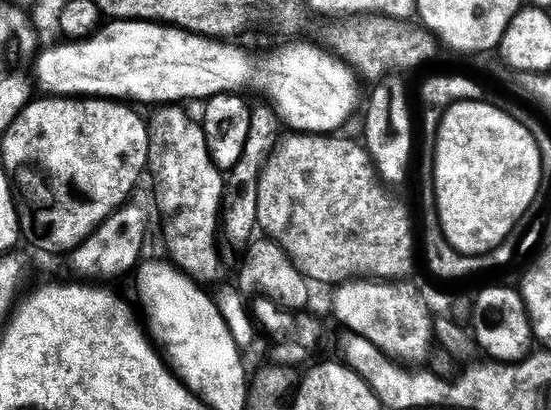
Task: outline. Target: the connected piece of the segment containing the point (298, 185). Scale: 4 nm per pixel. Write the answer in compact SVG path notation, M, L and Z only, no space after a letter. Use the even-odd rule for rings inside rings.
M294 134L291 135L285 143L284 141L266 158L266 165L259 177L259 181L257 183L257 194L255 194L254 201L256 203L256 215L257 215L257 224L258 228L260 229L260 232L262 231L266 234L264 235L268 240L271 240L273 243L275 243L276 246L282 248L284 252L286 252L290 264L297 268L299 272L301 272L304 275L304 278L309 280L310 282L317 281L319 283L331 283L330 285L338 285L342 284L344 282L347 282L349 280L354 280L357 278L363 277L376 277L378 280L406 280L408 277L411 277L414 275L415 266L417 267L417 255L416 254L410 254L407 255L407 259L399 259L399 251L417 251L417 229L415 233L415 223L413 222L412 216L409 215L406 217L406 219L399 219L399 211L395 211L395 203L391 203L391 200L395 197L394 194L390 190L383 189L381 190L381 183L379 180L379 174L375 168L375 165L373 164L373 160L371 158L370 152L363 146L363 148L355 141L351 141L349 139L343 139L341 137L337 137L338 135L324 135L324 134ZM378 197L382 197L383 199L383 211L375 211L375 201Z

